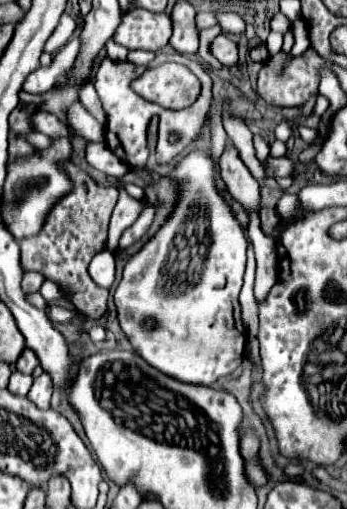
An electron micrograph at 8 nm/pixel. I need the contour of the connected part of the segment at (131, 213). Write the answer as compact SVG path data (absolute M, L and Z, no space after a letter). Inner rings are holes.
M119 188L119 202L113 210L113 216L111 216L111 224L109 224L109 242L107 242L107 248L111 248L111 252L117 248L117 242L119 242L119 234L129 228L141 214L143 210L143 204L135 198L131 198L123 188Z

